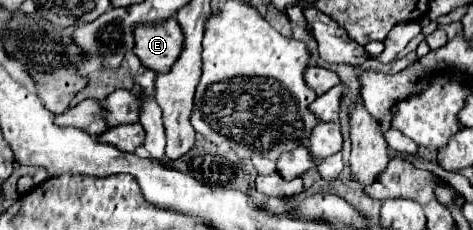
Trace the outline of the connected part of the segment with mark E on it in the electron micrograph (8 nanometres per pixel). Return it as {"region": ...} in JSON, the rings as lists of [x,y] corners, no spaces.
{"region":[[[174,18],[134,28],[134,50],[144,66],[154,72],[168,72],[182,52],[182,30]]]}

